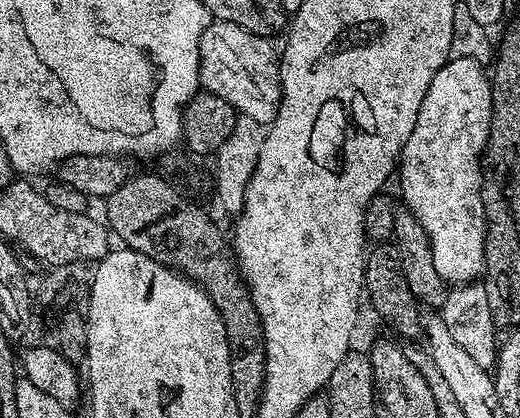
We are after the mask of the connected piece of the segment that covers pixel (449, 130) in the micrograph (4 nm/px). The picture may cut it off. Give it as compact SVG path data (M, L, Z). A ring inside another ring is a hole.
M451 57L436 75L432 75L432 83L428 87L428 95L424 95L424 103L420 103L420 115L416 115L416 127L412 127L412 135L408 135L408 143L404 143L404 151L396 166L396 181L402 184L401 204L410 210L412 216L424 227L432 247L432 263L436 263L436 271L446 283L470 283L481 278L484 263L484 249L486 247L486 216L482 202L482 150L486 147L486 140L490 134L490 116L492 107L492 81L484 70L483 62L474 61L470 57Z

